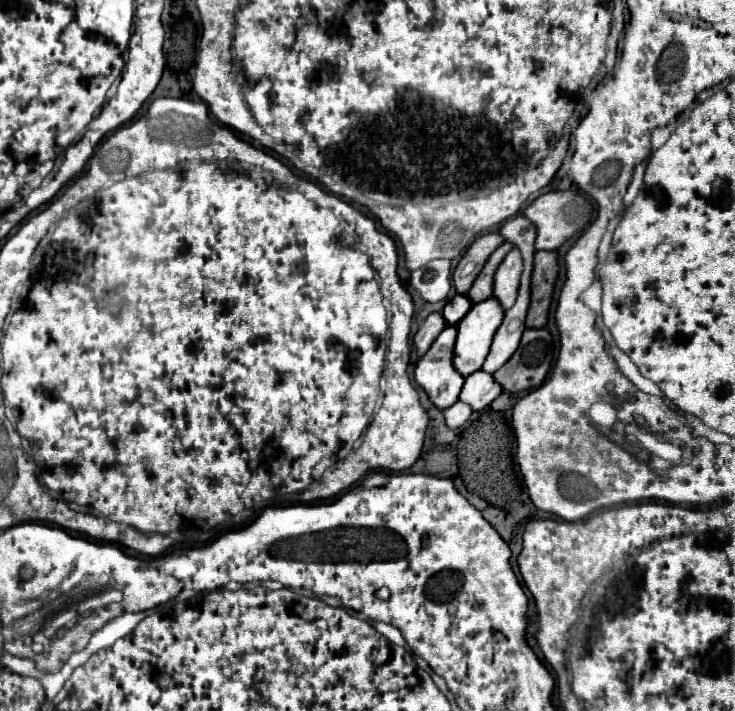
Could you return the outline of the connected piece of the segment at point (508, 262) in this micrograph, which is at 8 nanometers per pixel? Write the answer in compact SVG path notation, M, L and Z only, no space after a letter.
M513 249L495 273L493 295L501 301L503 309L511 309L513 301L517 299L517 285L521 283L521 269L523 269L521 253L517 253L517 249Z

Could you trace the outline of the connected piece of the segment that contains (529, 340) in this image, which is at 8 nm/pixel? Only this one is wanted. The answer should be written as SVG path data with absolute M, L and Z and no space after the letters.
M525 329L515 355L493 375L503 391L527 391L539 387L553 361L553 335L547 329Z

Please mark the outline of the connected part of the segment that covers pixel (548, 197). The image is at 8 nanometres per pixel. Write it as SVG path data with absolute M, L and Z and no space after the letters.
M549 191L537 197L523 215L537 227L537 249L559 249L567 239L581 233L593 221L593 203L579 191Z

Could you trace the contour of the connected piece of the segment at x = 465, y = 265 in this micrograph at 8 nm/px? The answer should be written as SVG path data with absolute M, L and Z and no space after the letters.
M485 233L479 239L473 241L473 245L467 249L467 253L463 255L463 259L459 261L455 273L453 273L453 283L457 293L465 295L473 281L477 279L477 275L481 273L485 261L489 259L489 255L501 245L501 233Z

